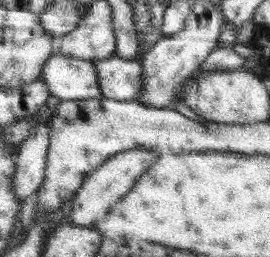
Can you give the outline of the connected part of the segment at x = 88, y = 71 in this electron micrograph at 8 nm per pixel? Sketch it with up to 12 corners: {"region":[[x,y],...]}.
{"region":[[64,57],[45,62],[40,78],[61,100],[100,98],[98,68]]}

